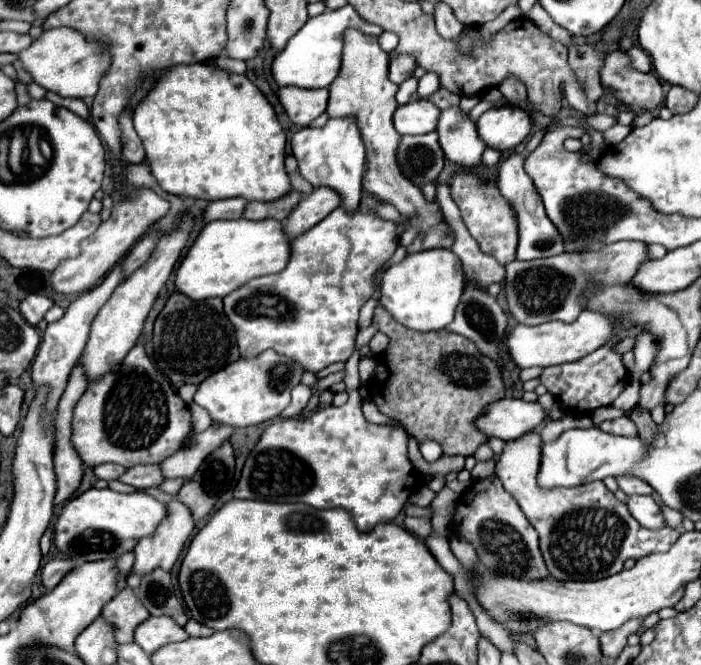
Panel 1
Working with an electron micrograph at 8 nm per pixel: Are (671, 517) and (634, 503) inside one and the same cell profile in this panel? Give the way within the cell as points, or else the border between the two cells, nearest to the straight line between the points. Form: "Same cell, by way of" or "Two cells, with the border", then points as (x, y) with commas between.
Two cells, with the border (652, 495), (652, 497), (656, 500), (656, 503), (660, 506), (660, 511), (663, 513), (664, 523), (666, 524), (666, 527)

